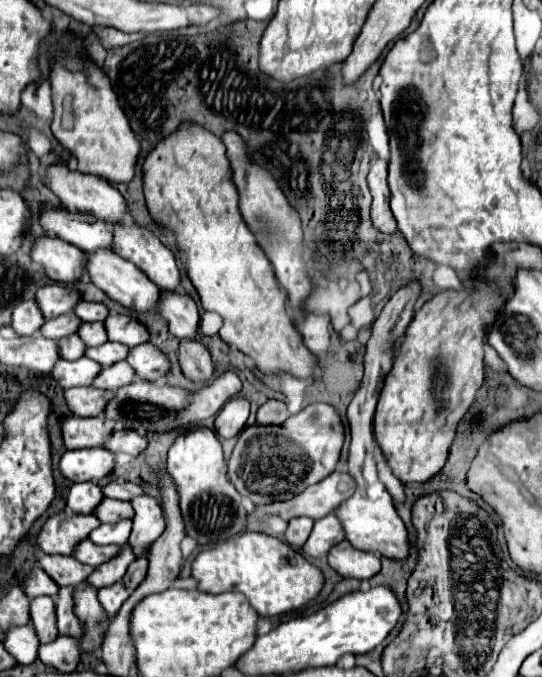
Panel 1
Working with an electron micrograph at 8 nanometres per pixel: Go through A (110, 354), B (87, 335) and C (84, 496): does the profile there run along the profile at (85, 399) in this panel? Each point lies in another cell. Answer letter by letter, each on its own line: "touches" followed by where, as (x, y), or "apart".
A: apart
B: apart
C: apart

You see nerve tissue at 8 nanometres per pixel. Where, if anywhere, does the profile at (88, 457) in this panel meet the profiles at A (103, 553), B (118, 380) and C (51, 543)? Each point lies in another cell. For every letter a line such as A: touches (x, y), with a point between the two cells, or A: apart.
A: apart
B: apart
C: apart

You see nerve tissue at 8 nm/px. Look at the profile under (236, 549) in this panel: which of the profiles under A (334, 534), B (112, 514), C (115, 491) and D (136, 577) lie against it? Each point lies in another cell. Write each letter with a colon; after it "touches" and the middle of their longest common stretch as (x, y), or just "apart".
A: touches (305, 555)
B: apart
C: apart
D: apart

